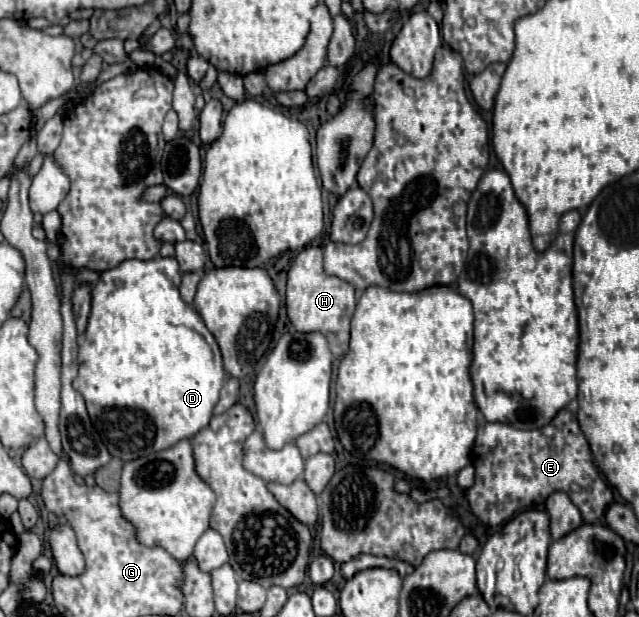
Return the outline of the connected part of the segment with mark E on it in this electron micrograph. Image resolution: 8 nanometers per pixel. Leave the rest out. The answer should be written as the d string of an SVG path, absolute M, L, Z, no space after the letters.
M562 409L546 427L532 429L532 431L514 429L512 425L506 425L506 423L484 423L478 429L472 463L476 467L476 481L470 489L464 491L464 497L470 503L472 513L482 523L492 525L492 527L504 525L506 521L514 517L514 513L522 513L526 509L544 509L546 497L554 491L568 493L574 505L580 509L582 519L590 523L600 519L606 513L608 505L612 503L612 489L608 487L608 483L596 469L588 441L578 425L578 419L568 409Z

